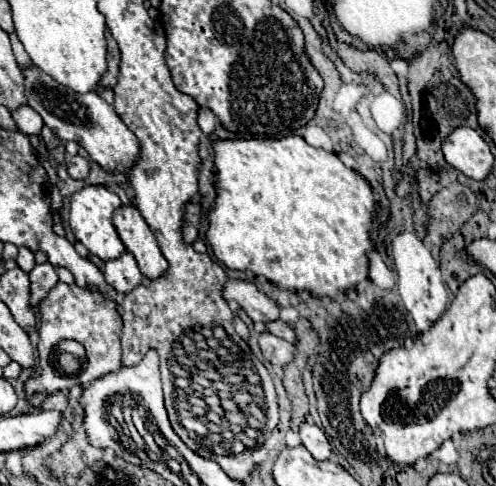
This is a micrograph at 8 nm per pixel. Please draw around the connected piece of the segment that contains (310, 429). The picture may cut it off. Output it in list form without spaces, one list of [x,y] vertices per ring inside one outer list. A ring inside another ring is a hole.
[[[305,421],[299,427],[299,435],[303,439],[303,445],[307,447],[307,451],[317,459],[317,461],[329,461],[333,457],[331,445],[327,441],[327,435],[311,421]]]

